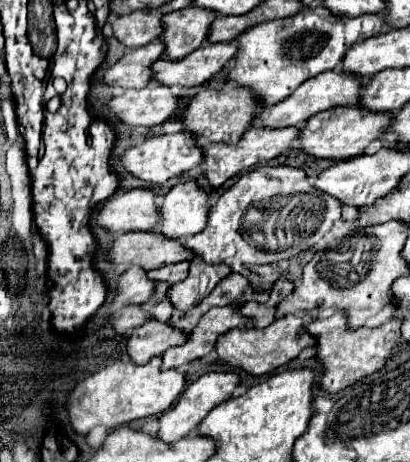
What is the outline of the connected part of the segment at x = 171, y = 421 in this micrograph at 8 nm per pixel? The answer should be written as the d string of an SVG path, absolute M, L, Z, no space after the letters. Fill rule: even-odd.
M212 371L212 373L206 373L202 375L200 379L196 379L192 385L188 385L184 389L184 393L180 395L180 399L168 409L164 411L160 417L158 417L158 431L156 431L156 437L166 441L166 443L174 443L190 433L196 431L198 423L220 403L224 403L226 399L230 399L232 391L238 387L238 375L234 371Z

